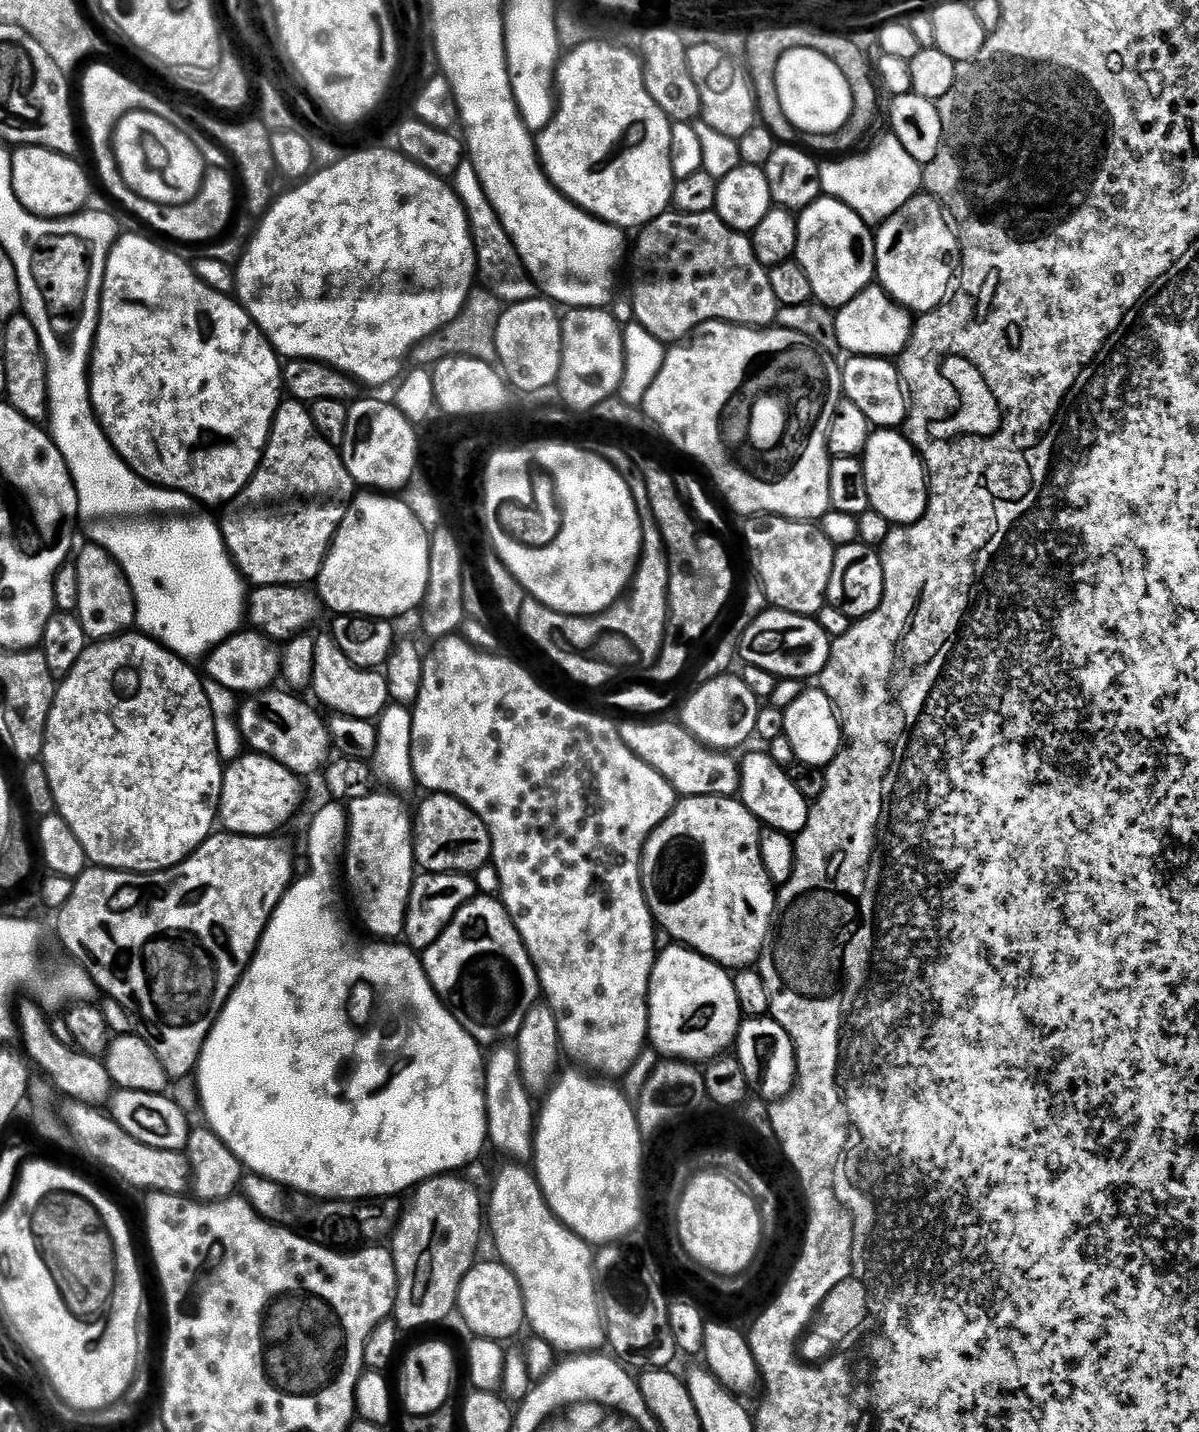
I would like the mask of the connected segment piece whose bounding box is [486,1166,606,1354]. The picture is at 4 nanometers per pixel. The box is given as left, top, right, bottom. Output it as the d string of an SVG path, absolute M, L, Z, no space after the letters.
M512 1166L512 1167L516 1167L516 1168L504 1168L501 1170L500 1177L497 1178L496 1185L494 1185L492 1188L492 1197L490 1197L490 1198L487 1197L487 1200L486 1200L486 1224L487 1224L487 1227L490 1229L490 1236L491 1236L491 1232L492 1232L493 1242L496 1243L496 1252L498 1255L500 1255L500 1256L497 1256L499 1263L505 1264L507 1266L507 1268L510 1269L510 1271L514 1274L514 1278L518 1278L518 1286L520 1287L520 1289L522 1290L522 1294L524 1295L524 1318L525 1318L527 1327L529 1329L532 1327L534 1330L532 1332L535 1333L535 1335L537 1337L540 1337L541 1339L545 1340L548 1344L551 1344L553 1346L553 1348L555 1348L556 1350L559 1350L561 1353L563 1353L562 1351L568 1352L568 1353L564 1353L564 1354L596 1354L596 1353L599 1353L601 1351L601 1349L603 1349L600 1347L602 1347L602 1346L605 1347L605 1344L606 1344L606 1321L604 1318L604 1309L603 1309L601 1302L600 1302L600 1290L596 1286L596 1258L594 1255L593 1245L589 1244L588 1241L584 1240L582 1237L577 1236L575 1232L570 1231L570 1229L568 1229L568 1227L566 1227L566 1225L563 1224L561 1222L561 1220L559 1220L553 1214L552 1207L549 1206L547 1198L544 1196L544 1192L540 1189L540 1181L536 1179L535 1175L533 1175L533 1173L531 1171L529 1171L529 1169L527 1167L524 1167L524 1166Z

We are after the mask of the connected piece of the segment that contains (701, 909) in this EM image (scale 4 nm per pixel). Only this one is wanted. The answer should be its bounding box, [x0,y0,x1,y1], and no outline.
[640,796,778,970]

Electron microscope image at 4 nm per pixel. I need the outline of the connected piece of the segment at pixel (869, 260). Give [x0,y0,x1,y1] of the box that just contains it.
[794,195,877,310]

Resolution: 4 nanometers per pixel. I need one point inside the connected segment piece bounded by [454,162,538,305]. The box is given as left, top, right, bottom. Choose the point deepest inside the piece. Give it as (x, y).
(499, 264)

